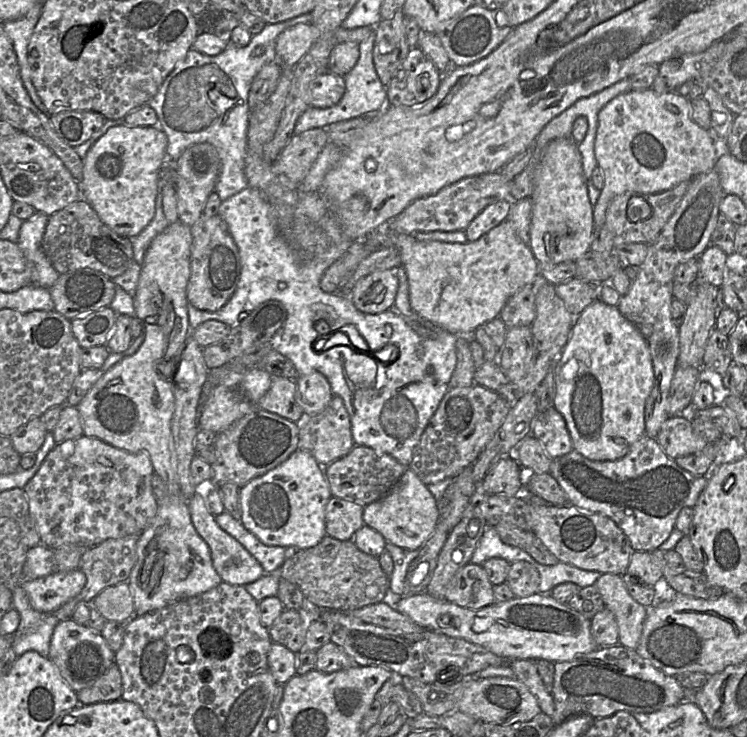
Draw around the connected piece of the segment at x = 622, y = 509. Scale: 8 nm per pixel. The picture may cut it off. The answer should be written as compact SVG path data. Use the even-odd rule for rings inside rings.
M646 434L633 444L625 456L617 460L593 461L573 449L568 454L552 459L550 474L566 493L569 505L609 517L629 538L633 550L649 552L658 549L669 538L682 508L694 508L708 483L707 477L694 476L678 466L656 438Z

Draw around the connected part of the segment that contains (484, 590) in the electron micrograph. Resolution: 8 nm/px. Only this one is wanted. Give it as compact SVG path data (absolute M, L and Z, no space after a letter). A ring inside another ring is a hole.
M469 562L452 577L444 599L477 610L495 603L493 587L482 565Z

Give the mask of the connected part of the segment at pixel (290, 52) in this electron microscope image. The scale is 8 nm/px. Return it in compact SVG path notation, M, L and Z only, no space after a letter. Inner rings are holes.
M296 24L279 34L275 43L278 62L283 68L293 68L319 38L314 25Z

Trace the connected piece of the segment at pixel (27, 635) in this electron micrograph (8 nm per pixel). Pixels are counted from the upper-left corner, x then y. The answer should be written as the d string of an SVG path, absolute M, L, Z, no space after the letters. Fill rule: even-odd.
M15 586L12 591L12 607L20 615L18 629L12 636L12 649L18 657L27 651L49 657L51 636L60 620L51 613L33 609L22 586Z

